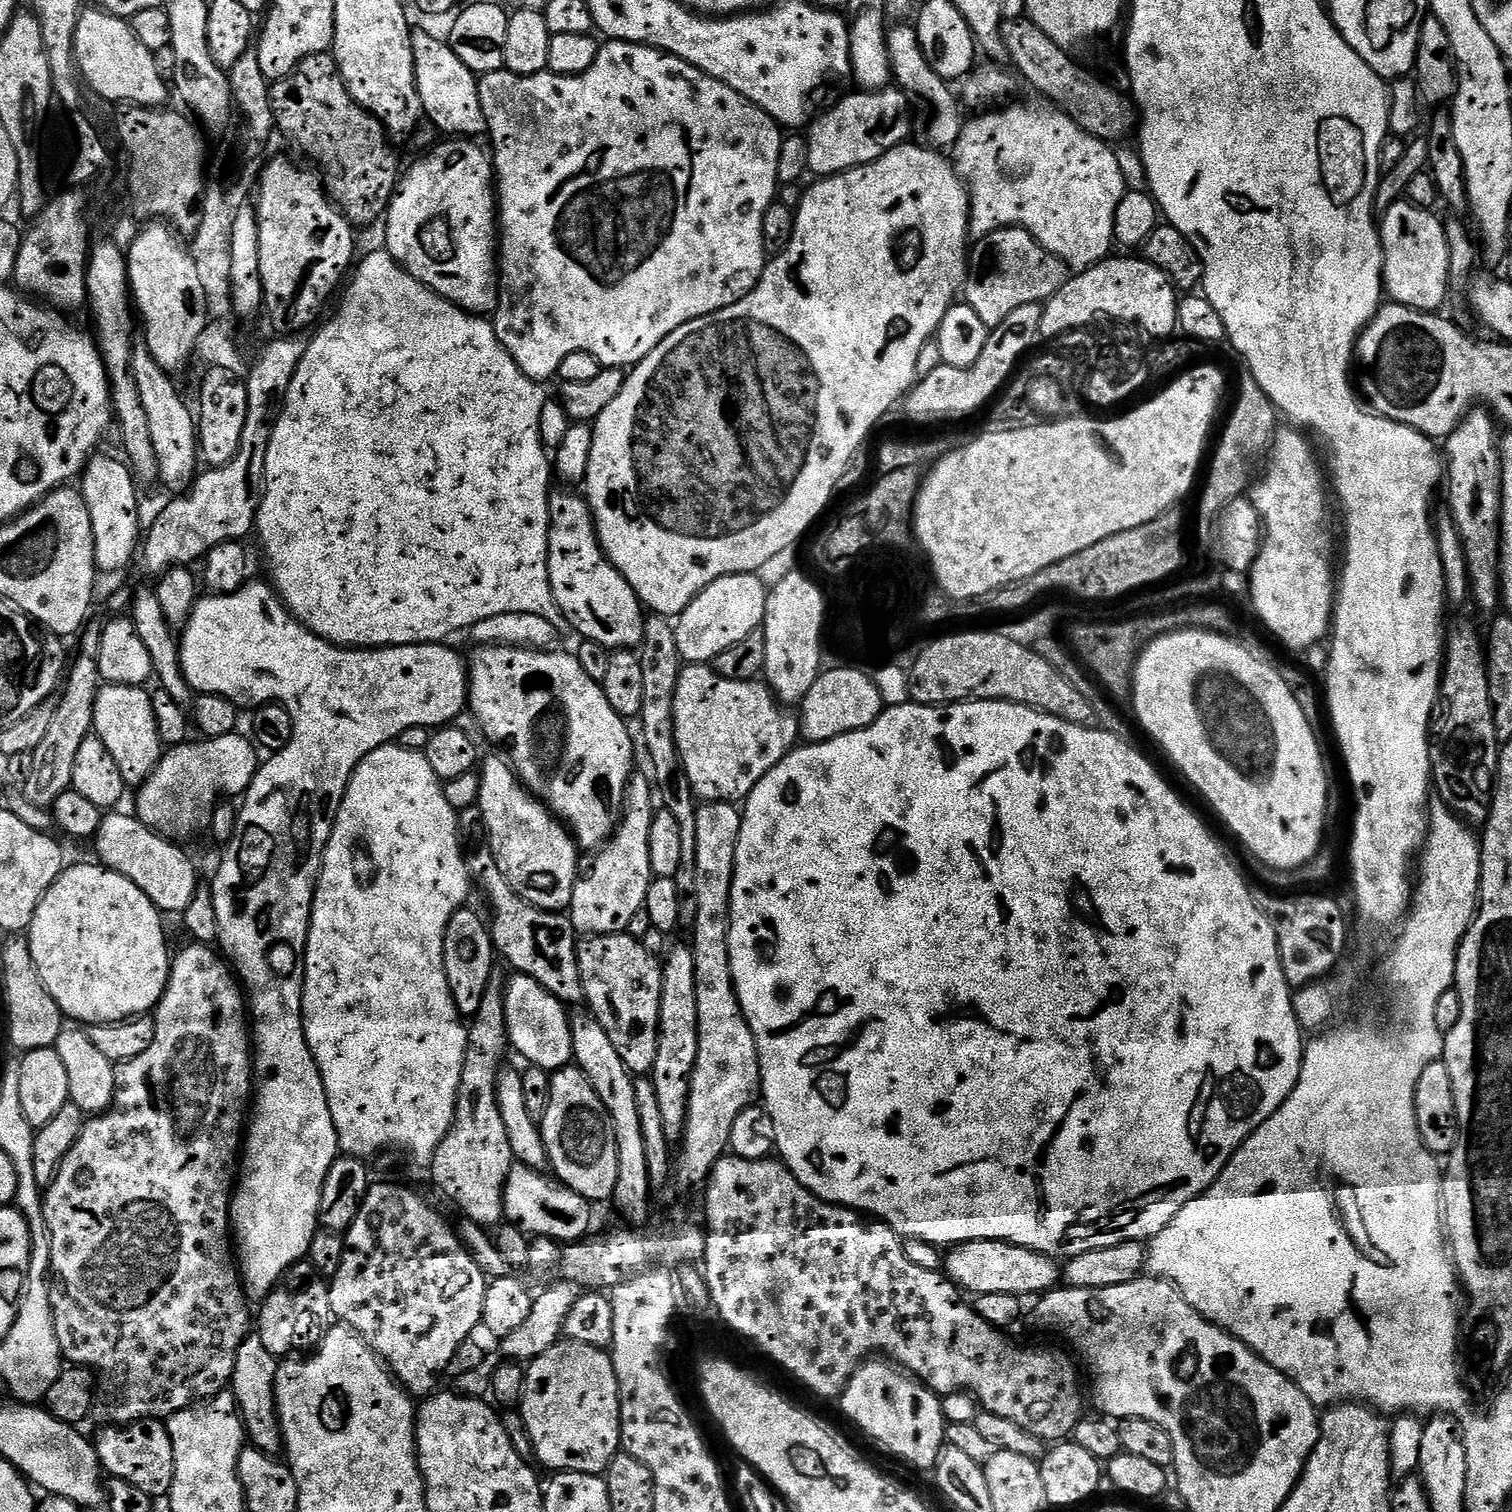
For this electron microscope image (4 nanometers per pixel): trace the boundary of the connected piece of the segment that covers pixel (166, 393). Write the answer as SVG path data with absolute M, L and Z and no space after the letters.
M136 342L132 346L132 369L138 394L142 394L142 407L150 421L150 439L154 441L154 454L158 454L160 484L168 487L172 494L183 494L191 489L198 475L198 420L180 397L170 373L158 366L156 355L147 343Z

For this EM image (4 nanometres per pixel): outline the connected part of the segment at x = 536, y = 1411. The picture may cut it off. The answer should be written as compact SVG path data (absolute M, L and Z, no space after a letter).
M564 1338L531 1361L524 1374L524 1395L520 1397L518 1411L525 1420L535 1459L542 1467L549 1468L549 1473L581 1472L598 1476L607 1473L608 1464L621 1451L618 1378L611 1355L603 1348Z

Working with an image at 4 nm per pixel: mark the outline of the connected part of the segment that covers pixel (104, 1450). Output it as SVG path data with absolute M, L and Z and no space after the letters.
M135 1420L133 1424L104 1426L99 1430L94 1436L96 1453L101 1469L111 1479L130 1482L130 1486L138 1486L138 1490L153 1498L167 1497L170 1486L174 1486L174 1442L165 1421Z

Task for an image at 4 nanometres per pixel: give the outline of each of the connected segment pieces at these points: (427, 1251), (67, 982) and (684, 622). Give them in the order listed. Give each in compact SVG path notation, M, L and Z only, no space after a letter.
M376 1184L368 1189L366 1198L354 1218L354 1222L344 1236L344 1257L342 1266L338 1266L338 1274L330 1280L330 1306L333 1317L341 1324L347 1324L354 1329L372 1347L373 1352L385 1361L389 1372L404 1386L404 1391L416 1398L427 1398L437 1391L436 1379L447 1373L450 1366L450 1358L454 1358L454 1350L462 1346L473 1335L477 1327L481 1327L484 1319L484 1295L489 1286L485 1274L475 1264L474 1258L461 1244L456 1234L456 1229L450 1223L444 1221L444 1216L436 1208L431 1208L418 1193L412 1188L403 1188L400 1184Z
M91 863L65 867L42 898L32 925L26 929L30 954L46 990L69 1021L84 1026L113 1024L151 1013L164 997L170 967L170 951L164 937L164 924L160 921L160 909L153 906L150 898L138 890L130 878L99 863Z
M746 572L737 576L723 576L710 582L710 586L706 586L692 599L690 606L686 606L686 610L681 612L675 621L678 650L681 661L685 665L708 664L715 661L716 656L722 654L722 650L734 646L734 642L742 642L742 638L746 638L746 634L757 631L763 625L769 589L766 584L764 588L760 578L759 575Z

